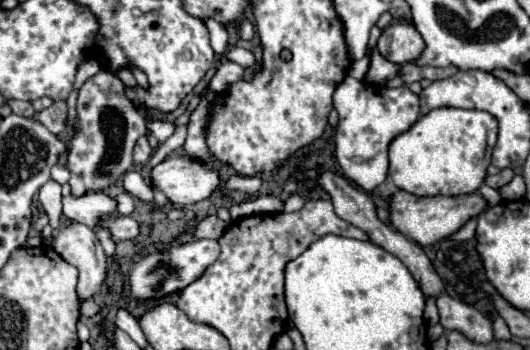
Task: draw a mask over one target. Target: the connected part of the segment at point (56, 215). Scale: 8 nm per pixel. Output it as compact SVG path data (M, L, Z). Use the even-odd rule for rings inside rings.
M48 180L40 190L38 190L40 202L44 206L44 212L48 216L48 224L56 230L60 226L60 214L62 214L62 204L60 204L60 184L56 184L54 180Z

